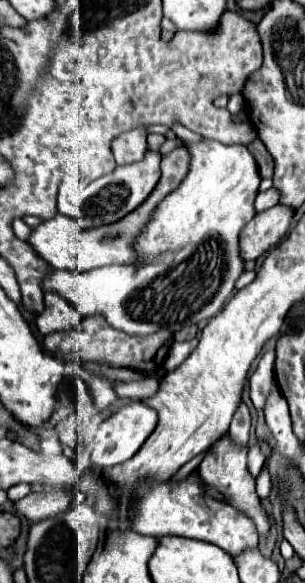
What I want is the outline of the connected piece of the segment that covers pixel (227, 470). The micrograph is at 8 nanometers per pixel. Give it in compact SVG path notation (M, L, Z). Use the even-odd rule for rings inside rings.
M228 437L216 441L212 445L212 449L206 453L206 457L202 459L200 463L200 473L202 473L202 479L204 483L208 483L210 487L214 487L228 505L232 505L234 509L238 509L240 513L244 513L246 517L250 517L256 525L256 531L260 537L266 537L270 533L270 517L262 505L262 499L258 497L256 493L256 479L252 477L252 473L248 471L248 465L246 465L246 447L236 447L230 443Z

